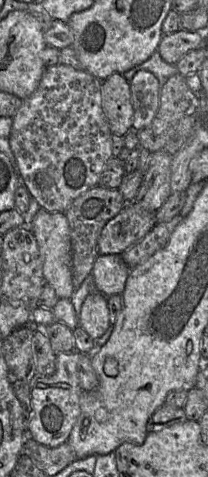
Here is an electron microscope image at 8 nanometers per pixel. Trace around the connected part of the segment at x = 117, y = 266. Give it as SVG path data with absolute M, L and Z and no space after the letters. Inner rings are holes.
M119 254L98 255L91 272L95 290L106 297L122 294L130 270Z

